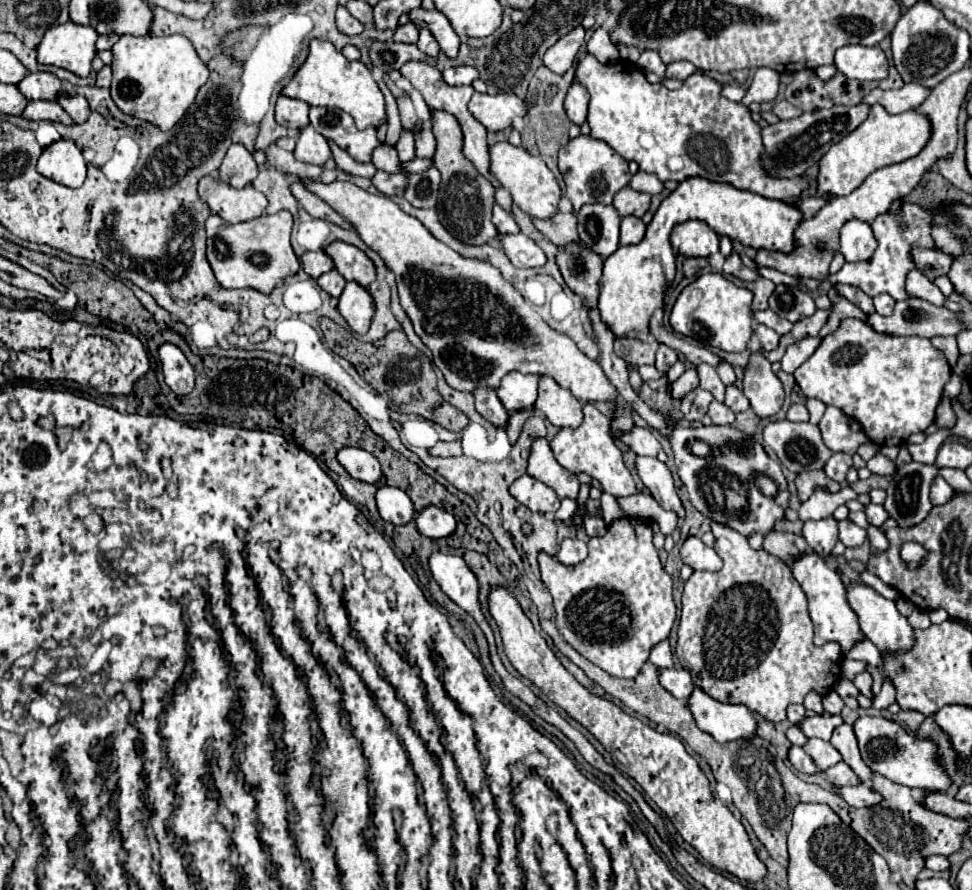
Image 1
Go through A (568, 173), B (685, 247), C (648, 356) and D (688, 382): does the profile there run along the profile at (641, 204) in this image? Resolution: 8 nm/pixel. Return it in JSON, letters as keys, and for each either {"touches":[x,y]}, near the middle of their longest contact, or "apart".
{"A":{"touches":[617,192]},"B":"apart","C":"apart","D":"apart"}

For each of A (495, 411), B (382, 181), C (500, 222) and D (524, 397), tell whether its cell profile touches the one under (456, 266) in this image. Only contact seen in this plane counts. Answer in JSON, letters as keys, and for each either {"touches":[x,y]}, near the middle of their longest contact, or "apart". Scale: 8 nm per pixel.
{"A":{"touches":[483,387]},"B":{"touches":[385,194]},"C":"apart","D":{"touches":[520,372]}}

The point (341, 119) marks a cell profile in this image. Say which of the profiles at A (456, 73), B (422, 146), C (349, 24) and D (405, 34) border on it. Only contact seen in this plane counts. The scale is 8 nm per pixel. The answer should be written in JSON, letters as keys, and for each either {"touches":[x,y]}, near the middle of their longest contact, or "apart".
{"A":"apart","B":"apart","C":"apart","D":"apart"}

